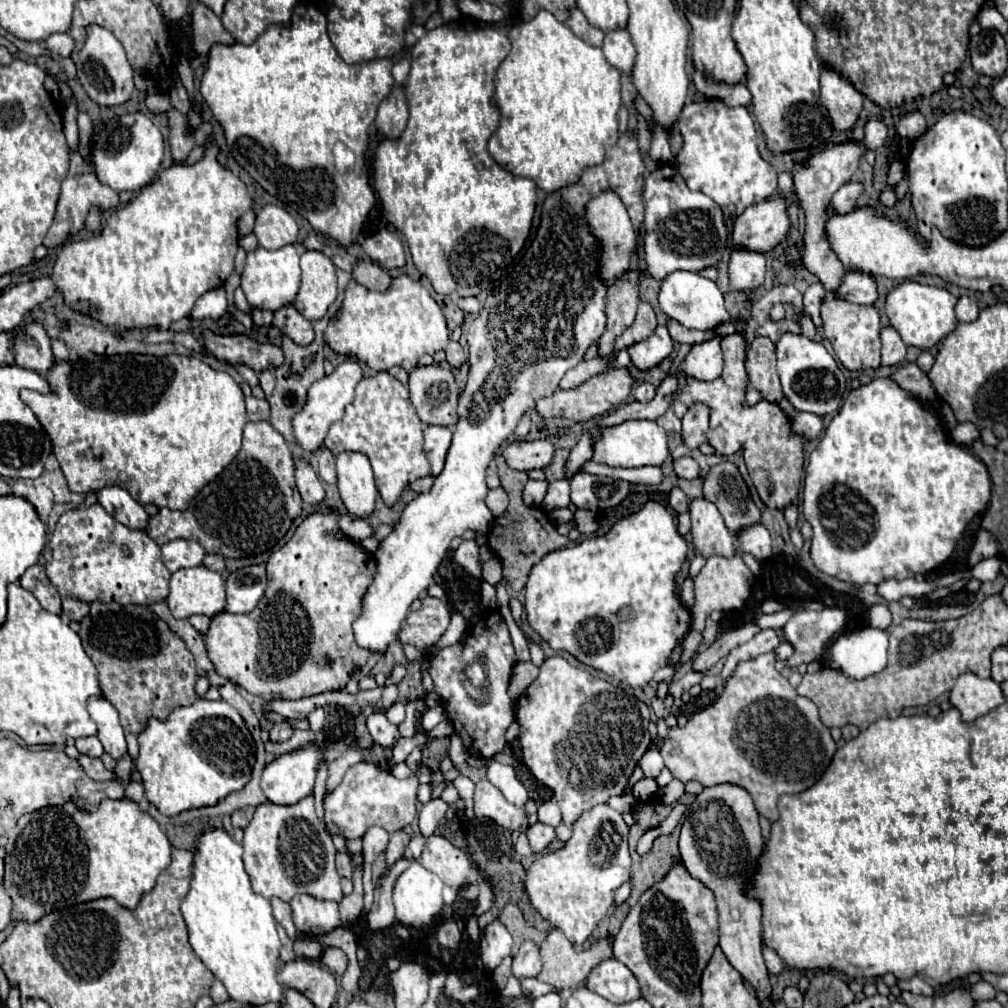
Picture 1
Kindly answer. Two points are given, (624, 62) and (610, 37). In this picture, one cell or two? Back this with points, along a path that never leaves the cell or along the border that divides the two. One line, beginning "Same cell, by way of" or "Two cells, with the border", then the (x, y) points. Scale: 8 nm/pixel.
Same cell, by way of (611, 49)

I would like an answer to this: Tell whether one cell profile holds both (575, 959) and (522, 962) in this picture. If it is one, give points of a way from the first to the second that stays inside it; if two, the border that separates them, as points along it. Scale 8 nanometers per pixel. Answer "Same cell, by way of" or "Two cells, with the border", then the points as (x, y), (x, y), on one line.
Two cells, with the border (537, 977), (541, 973), (541, 970), (543, 969), (540, 943)

